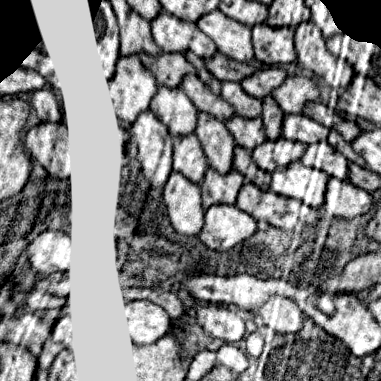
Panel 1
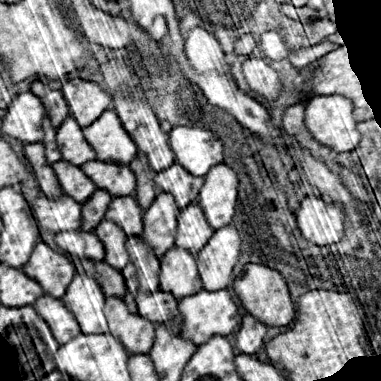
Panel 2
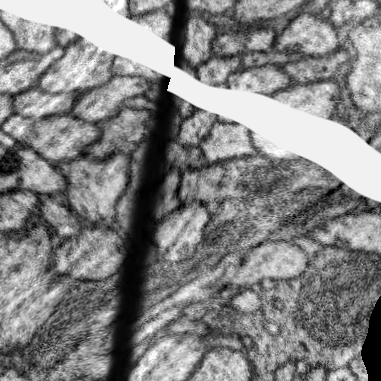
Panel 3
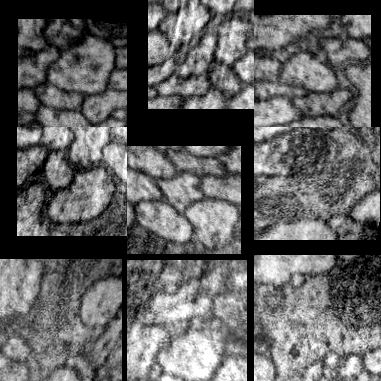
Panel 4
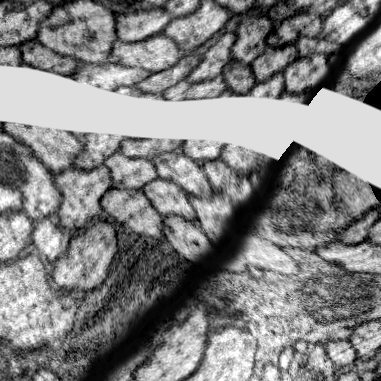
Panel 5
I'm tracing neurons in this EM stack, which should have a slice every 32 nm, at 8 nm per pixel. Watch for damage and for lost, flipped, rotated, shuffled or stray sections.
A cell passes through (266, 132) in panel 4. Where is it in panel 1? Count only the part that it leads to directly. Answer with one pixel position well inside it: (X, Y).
(297, 180)

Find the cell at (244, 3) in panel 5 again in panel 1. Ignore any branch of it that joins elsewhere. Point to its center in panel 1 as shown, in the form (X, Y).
(311, 53)

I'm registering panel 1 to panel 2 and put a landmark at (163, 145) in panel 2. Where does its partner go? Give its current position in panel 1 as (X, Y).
(254, 209)

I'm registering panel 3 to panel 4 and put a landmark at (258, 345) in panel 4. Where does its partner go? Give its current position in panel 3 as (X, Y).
(233, 341)

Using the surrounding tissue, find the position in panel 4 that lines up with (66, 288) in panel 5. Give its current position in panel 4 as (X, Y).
(59, 220)

